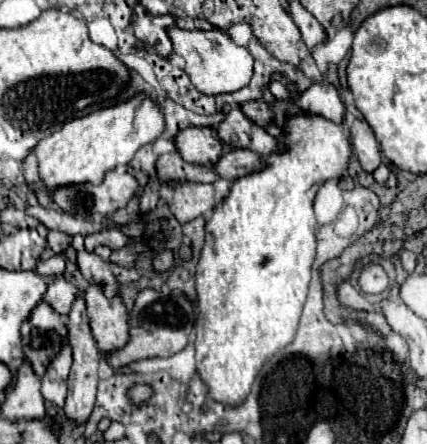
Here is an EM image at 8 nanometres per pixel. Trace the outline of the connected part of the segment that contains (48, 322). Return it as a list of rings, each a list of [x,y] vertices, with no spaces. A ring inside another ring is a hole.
[[[41,301],[41,303],[33,309],[29,321],[31,321],[33,327],[57,331],[57,333],[61,333],[63,337],[67,335],[67,327],[61,323],[61,317],[59,317],[57,313],[53,313],[53,309],[49,309],[49,305],[45,305],[45,301]]]

